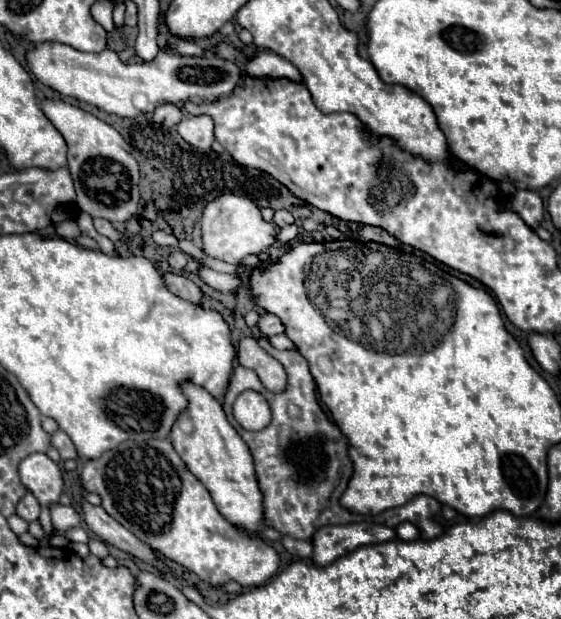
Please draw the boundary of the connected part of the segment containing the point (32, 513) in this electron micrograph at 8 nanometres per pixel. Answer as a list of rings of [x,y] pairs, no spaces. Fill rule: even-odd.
[[[27,491],[25,497],[17,505],[17,515],[21,515],[25,521],[35,521],[39,517],[39,513],[41,513],[39,501],[35,499],[35,495],[31,491]]]

